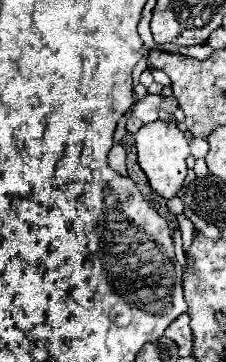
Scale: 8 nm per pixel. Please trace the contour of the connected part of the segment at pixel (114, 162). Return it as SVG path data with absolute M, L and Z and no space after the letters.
M113 145L113 147L111 147L111 151L109 151L109 167L111 167L111 169L115 169L117 173L123 173L123 175L127 175L125 157L127 157L125 149L123 149L121 145Z

